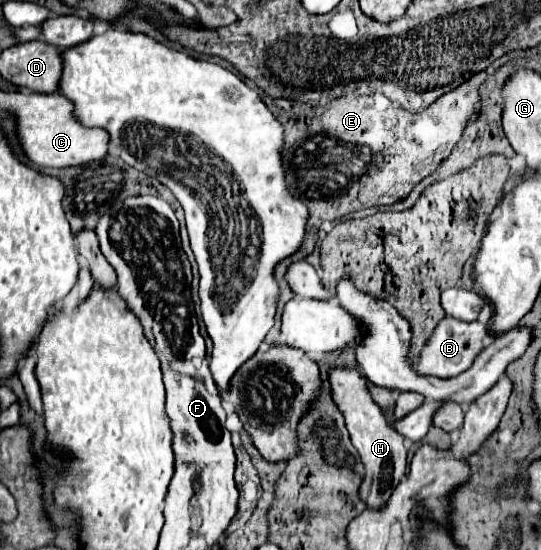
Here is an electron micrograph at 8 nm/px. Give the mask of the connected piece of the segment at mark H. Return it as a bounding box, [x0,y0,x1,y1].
[330,370,406,510]

